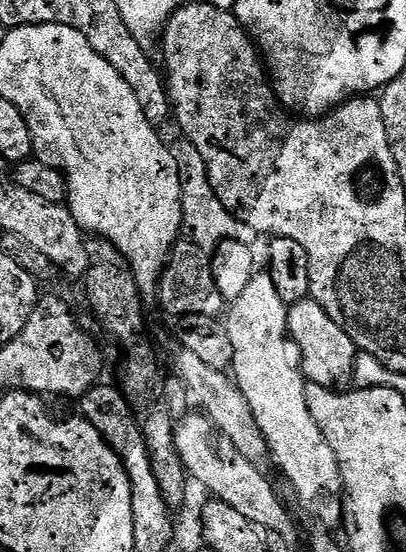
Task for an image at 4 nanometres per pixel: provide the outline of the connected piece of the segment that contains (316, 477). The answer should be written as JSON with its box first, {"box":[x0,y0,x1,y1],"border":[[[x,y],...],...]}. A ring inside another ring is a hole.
{"box":[225,271,343,531],"border":[[[267,271],[256,272],[249,287],[245,287],[245,292],[241,294],[241,299],[230,302],[225,313],[229,343],[233,343],[233,363],[230,372],[233,374],[233,380],[239,385],[241,395],[245,395],[253,411],[253,419],[257,419],[257,427],[261,427],[261,435],[265,435],[270,460],[275,460],[279,464],[280,471],[295,488],[300,507],[322,528],[335,531],[343,524],[343,480],[339,460],[337,455],[333,455],[333,447],[329,447],[325,435],[321,435],[321,427],[317,427],[309,411],[309,405],[305,403],[305,391],[309,382],[303,376],[301,351],[287,329],[288,308],[275,285],[274,276]]]}

